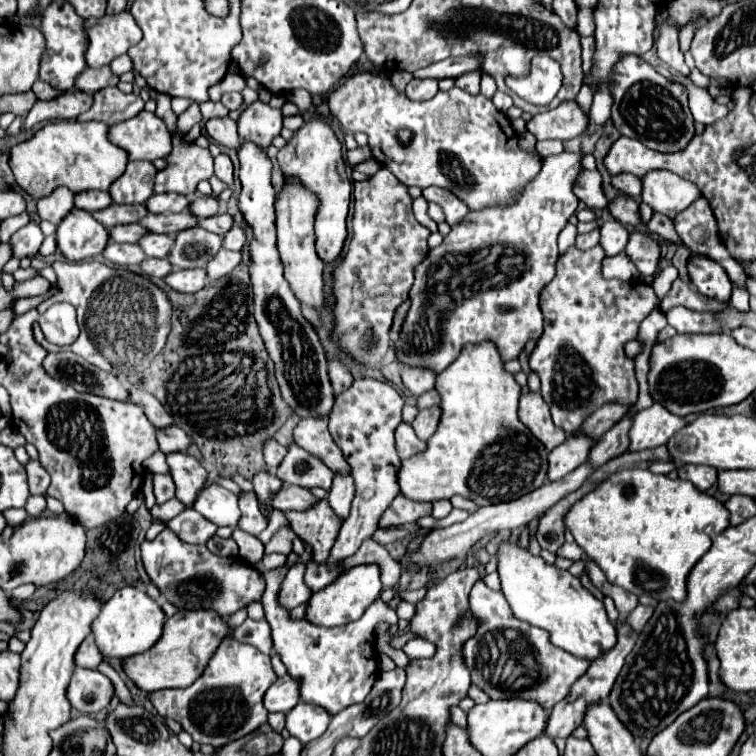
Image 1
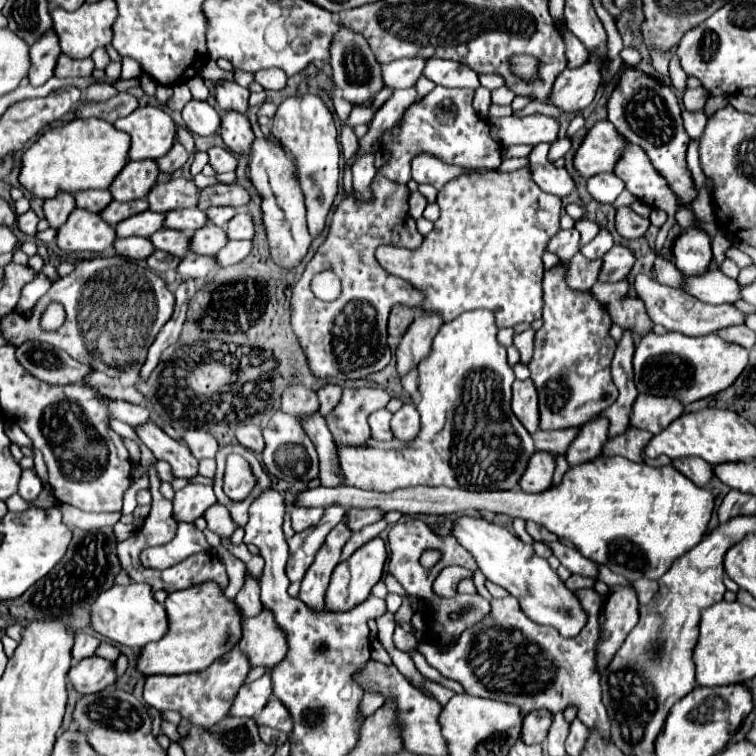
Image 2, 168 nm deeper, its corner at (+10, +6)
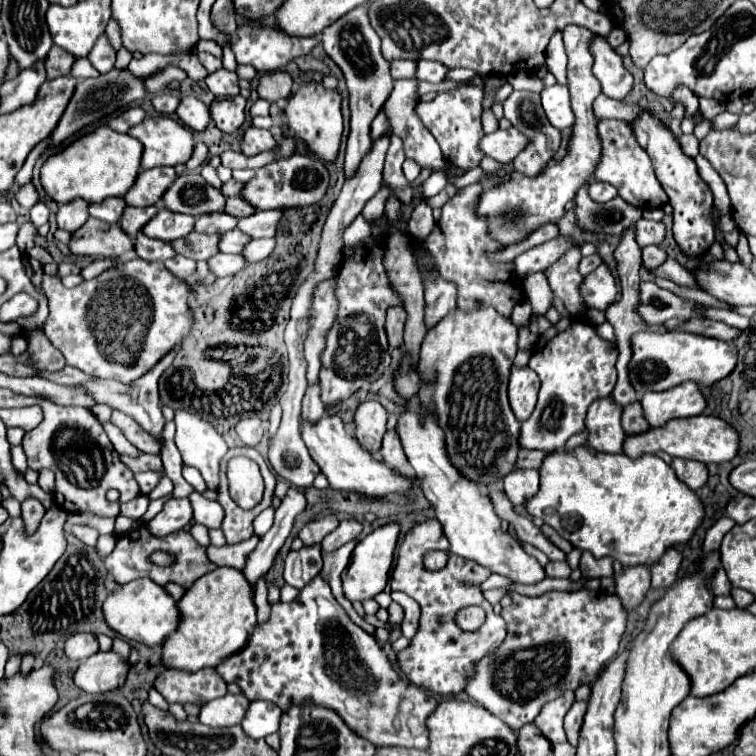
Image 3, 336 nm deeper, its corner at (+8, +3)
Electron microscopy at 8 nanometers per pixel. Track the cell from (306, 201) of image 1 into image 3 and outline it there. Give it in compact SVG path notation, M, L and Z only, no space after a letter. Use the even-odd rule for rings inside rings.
M252 125L250 129L246 129L246 133L244 133L242 141L240 141L240 151L244 155L258 155L258 153L274 147L274 143L276 143L276 139L272 137L270 131L258 129L258 127Z

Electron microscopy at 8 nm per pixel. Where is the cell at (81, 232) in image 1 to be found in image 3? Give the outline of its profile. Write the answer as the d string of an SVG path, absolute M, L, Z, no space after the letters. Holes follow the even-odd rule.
M88 219L78 233L72 233L70 251L86 257L120 257L134 249L130 235L120 225L102 223L100 219Z

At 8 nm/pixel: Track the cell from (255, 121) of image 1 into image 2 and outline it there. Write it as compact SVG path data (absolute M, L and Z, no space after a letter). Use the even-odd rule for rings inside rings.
M224 80L224 84L216 88L216 100L218 100L222 112L236 110L240 114L246 114L250 108L248 96L250 96L248 88L242 88L236 82L228 82L228 80Z

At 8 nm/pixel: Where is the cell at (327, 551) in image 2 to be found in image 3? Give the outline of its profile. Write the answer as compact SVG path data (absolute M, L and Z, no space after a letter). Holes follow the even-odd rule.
M320 575L314 577L312 583L308 583L292 603L272 605L272 617L264 625L258 625L246 647L224 659L216 671L226 683L236 683L248 699L270 701L282 711L288 711L292 705L326 707L338 713L356 735L368 739L376 747L398 745L428 749L426 715L430 715L430 711L438 705L436 699L428 691L422 691L422 687L410 687L392 669L374 635L366 633L362 627L350 621L346 611L334 599L328 583L324 583Z

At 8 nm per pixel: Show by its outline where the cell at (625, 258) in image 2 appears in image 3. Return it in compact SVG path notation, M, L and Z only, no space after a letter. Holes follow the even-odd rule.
M600 265L596 271L584 277L580 285L580 295L588 309L606 309L618 293L618 285L614 275L606 265Z

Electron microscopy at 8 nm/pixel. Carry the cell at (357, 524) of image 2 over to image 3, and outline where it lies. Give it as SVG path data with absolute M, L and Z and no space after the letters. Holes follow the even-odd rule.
M346 519L346 521L340 521L338 529L332 531L330 535L326 535L326 539L322 541L322 555L324 553L332 553L336 549L340 549L342 545L346 545L348 541L356 539L362 531L362 523L354 521L354 519Z

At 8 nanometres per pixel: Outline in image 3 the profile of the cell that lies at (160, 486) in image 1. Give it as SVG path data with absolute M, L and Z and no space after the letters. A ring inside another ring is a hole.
M138 495L130 503L122 503L120 505L120 515L126 515L130 519L140 519L146 509L148 509L148 497L146 495Z

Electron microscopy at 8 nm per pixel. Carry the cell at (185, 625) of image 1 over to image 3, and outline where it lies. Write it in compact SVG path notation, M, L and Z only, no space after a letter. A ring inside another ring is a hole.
M216 567L214 571L202 575L178 601L182 611L182 627L168 635L162 645L162 659L168 669L184 669L184 671L200 671L204 667L216 667L226 657L238 653L250 639L256 627L256 605L254 605L254 589L250 581L242 575L242 571L234 567Z

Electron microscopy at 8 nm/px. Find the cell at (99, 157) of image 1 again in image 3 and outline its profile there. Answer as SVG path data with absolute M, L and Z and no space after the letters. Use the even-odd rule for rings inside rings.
M100 127L94 133L74 141L70 147L48 157L40 179L46 193L56 203L70 203L72 199L86 199L88 203L102 203L106 197L124 197L140 173L142 143L126 133L110 127Z

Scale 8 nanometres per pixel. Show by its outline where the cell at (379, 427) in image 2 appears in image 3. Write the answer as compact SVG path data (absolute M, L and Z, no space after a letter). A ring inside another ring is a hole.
M364 401L356 407L354 423L356 423L358 443L366 451L376 453L386 433L386 409L378 401Z

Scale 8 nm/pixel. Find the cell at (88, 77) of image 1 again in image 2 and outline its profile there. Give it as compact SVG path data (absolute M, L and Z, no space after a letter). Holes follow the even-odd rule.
M62 54L58 58L54 76L56 78L86 78L86 76L92 76L92 70L94 70L94 64L92 64L90 58L72 60L70 56Z

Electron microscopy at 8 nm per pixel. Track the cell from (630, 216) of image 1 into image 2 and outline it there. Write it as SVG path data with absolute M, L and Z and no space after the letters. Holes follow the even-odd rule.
M628 206L618 208L614 220L616 220L616 230L618 230L618 234L620 234L622 238L626 238L626 240L634 240L634 238L644 236L646 230L648 230L648 226L650 226L648 220L640 218L640 216L638 216L632 208L628 208Z

